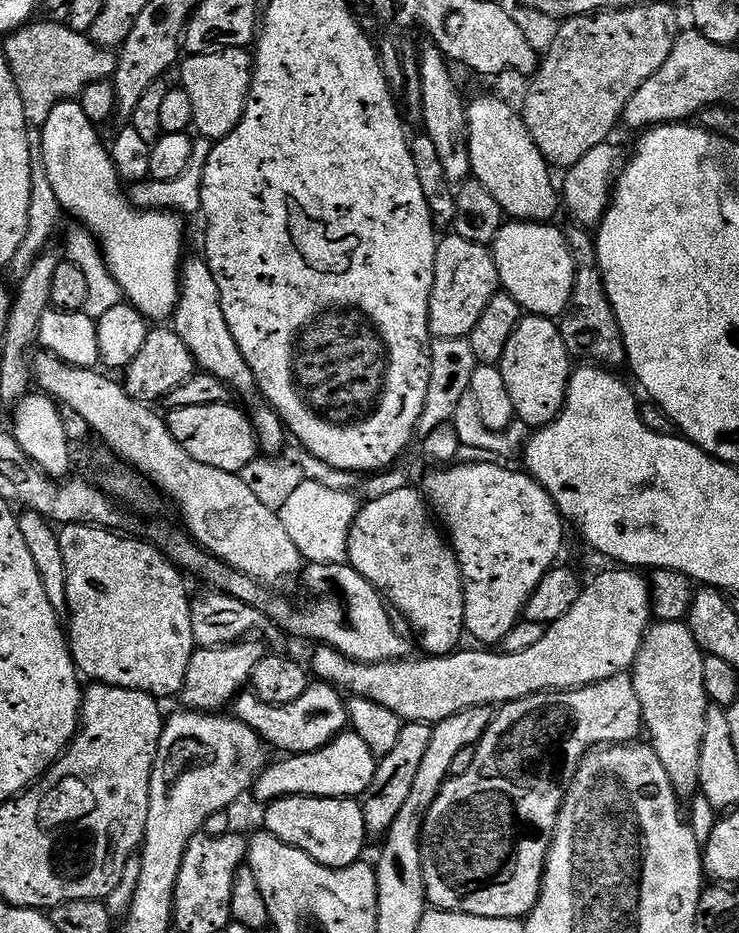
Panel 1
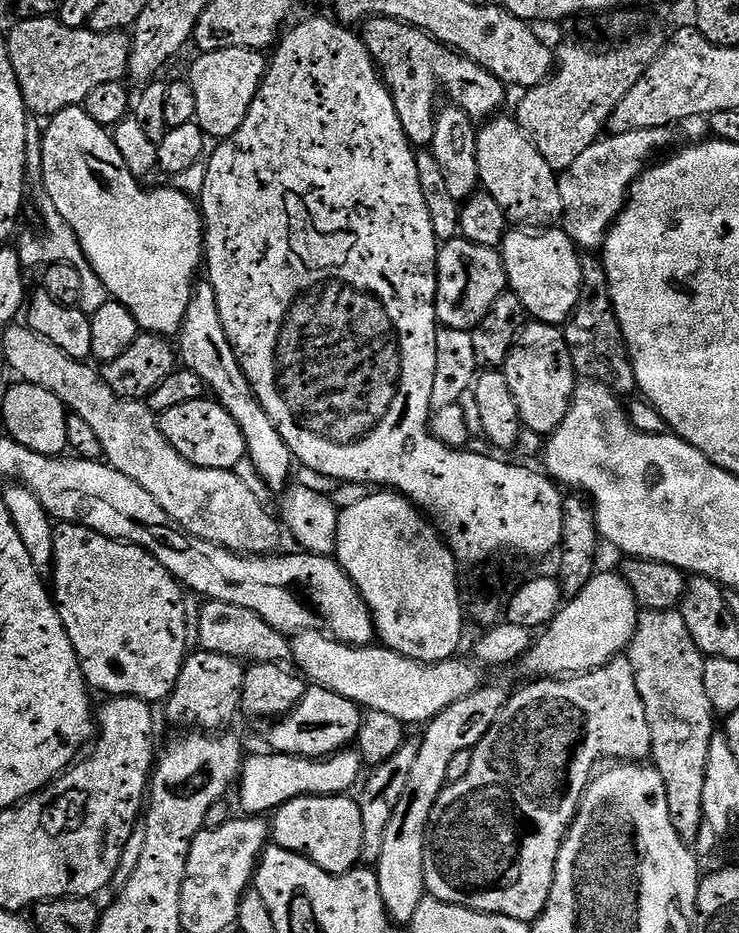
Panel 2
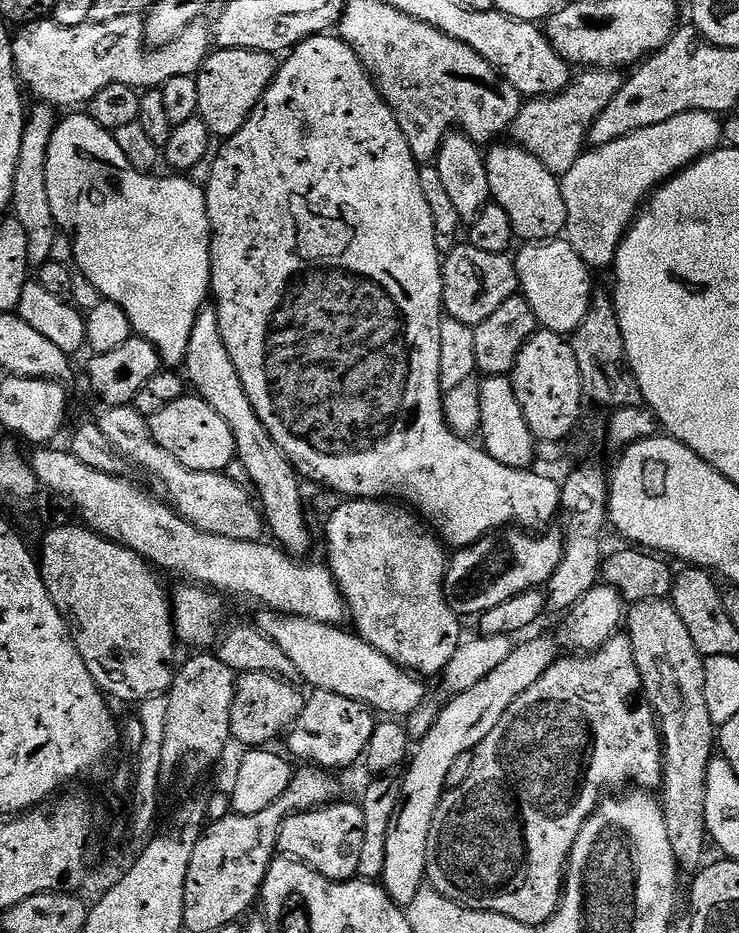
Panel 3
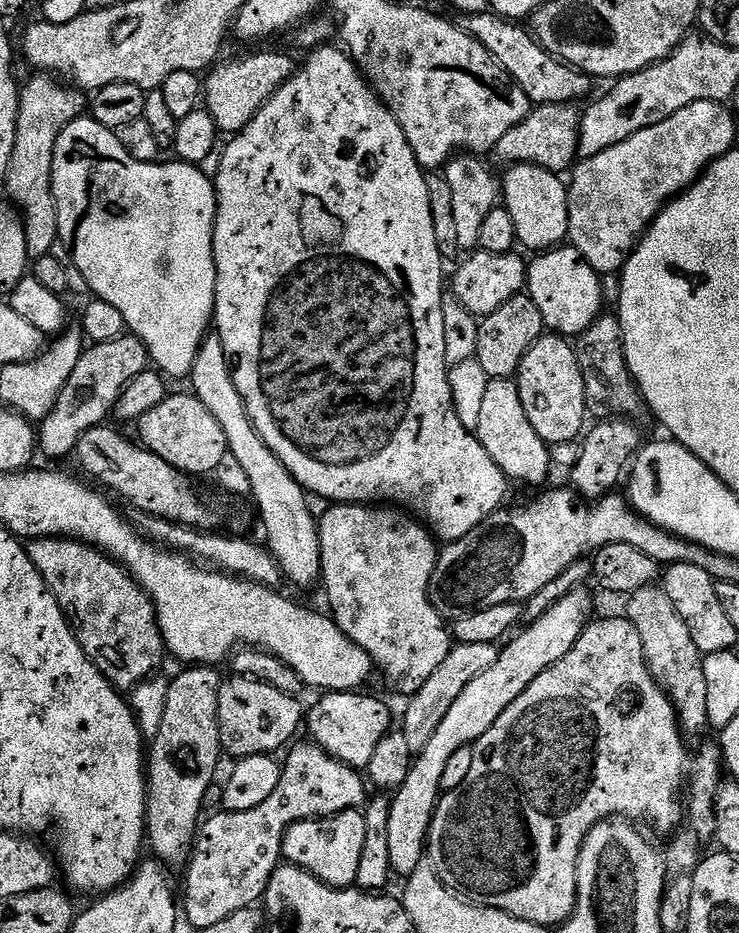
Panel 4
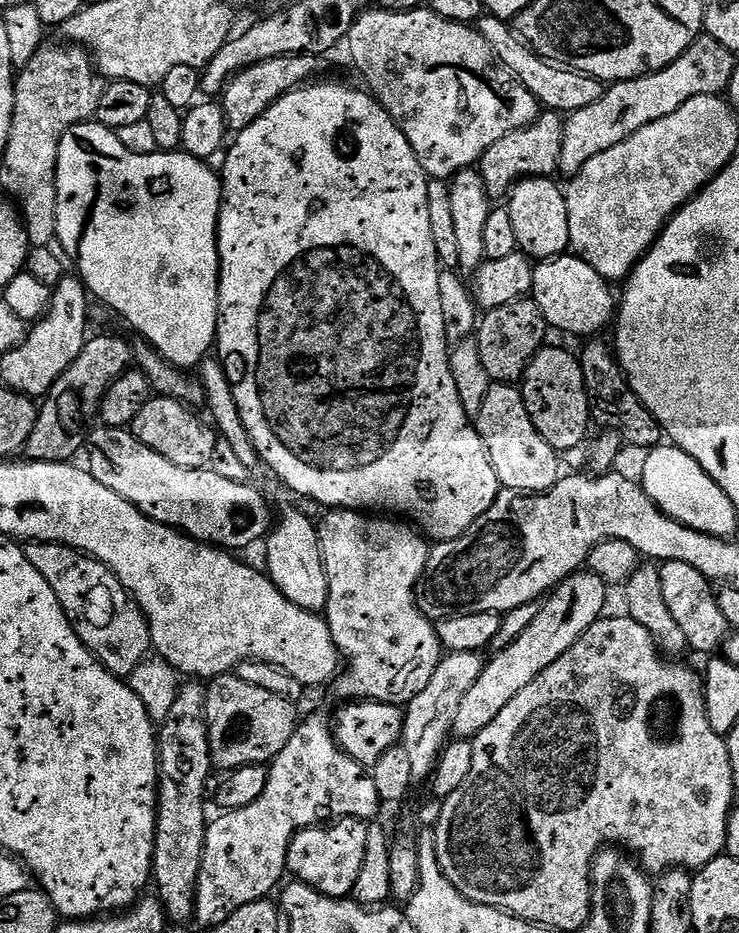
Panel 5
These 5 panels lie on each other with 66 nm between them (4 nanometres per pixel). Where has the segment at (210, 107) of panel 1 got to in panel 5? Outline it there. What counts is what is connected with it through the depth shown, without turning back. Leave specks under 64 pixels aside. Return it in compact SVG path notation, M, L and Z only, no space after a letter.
M283 56L282 58L270 58L270 62L258 62L258 66L252 66L239 72L222 93L222 107L224 110L224 120L233 133L246 130L246 126L253 124L278 98L290 94L311 81L312 76L319 70L322 64L321 57L318 56Z

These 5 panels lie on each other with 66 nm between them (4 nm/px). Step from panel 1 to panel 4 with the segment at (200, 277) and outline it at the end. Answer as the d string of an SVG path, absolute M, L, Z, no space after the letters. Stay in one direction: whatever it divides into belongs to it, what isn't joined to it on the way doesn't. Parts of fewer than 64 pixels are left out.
M209 334L204 337L202 346L198 350L198 358L194 358L190 383L192 383L191 395L196 396L198 402L202 402L202 406L206 406L206 410L210 410L210 414L214 414L215 421L226 434L228 454L234 455L235 460L242 466L243 473L249 479L252 492L250 500L258 513L259 523L260 520L264 523L265 538L263 537L263 539L266 541L268 552L276 559L276 565L280 567L281 577L285 581L289 580L290 583L297 584L300 588L310 587L315 580L317 583L321 579L320 525L317 517L315 515L312 517L314 508L312 504L308 505L309 493L305 492L303 486L292 477L290 470L286 470L286 466L282 466L282 462L278 462L274 452L266 446L266 442L262 442L258 430L254 430L254 422L250 422L250 414L242 402L242 394L238 394L238 386L234 386L232 367L228 365L228 359L219 336Z

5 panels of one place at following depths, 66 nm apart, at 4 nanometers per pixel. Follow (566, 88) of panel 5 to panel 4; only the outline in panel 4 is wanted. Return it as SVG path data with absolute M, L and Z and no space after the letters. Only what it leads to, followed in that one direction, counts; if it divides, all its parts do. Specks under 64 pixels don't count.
M491 10L477 16L467 17L462 27L475 40L482 42L486 50L490 50L492 57L506 70L506 74L510 74L510 78L514 78L516 85L526 94L526 98L532 101L533 105L572 104L580 102L576 100L582 99L583 96L593 95L591 94L593 77L551 56L534 39L527 27L516 22L509 22L505 17L498 16Z

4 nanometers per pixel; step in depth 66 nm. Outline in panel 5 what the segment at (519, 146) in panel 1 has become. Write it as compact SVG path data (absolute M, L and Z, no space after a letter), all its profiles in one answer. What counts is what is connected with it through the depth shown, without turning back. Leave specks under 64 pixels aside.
M525 178L512 189L506 200L510 222L518 238L518 249L536 262L563 256L570 248L570 214L566 210L566 192L552 178Z

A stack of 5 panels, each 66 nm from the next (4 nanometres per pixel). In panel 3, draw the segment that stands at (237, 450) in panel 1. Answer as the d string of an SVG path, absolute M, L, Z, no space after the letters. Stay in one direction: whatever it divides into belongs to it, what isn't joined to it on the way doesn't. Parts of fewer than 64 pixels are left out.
M186 394L178 398L178 402L170 402L158 414L148 417L150 434L154 436L154 442L166 454L178 458L182 466L186 466L192 472L223 472L227 473L228 467L236 459L236 443L234 434L230 431L226 418L219 416L210 402L206 402L201 396Z

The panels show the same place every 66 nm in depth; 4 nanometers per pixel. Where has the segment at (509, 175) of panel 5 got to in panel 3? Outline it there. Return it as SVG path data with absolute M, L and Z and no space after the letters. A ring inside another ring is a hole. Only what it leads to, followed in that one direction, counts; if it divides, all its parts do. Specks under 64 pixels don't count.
M593 68L584 70L573 79L565 92L557 96L532 98L521 107L518 118L512 124L510 136L520 147L525 148L546 170L558 178L563 178L566 170L578 162L589 143L588 131L592 124L610 106L612 99L622 90L625 77L619 71L610 68ZM585 144L585 145L584 145Z

